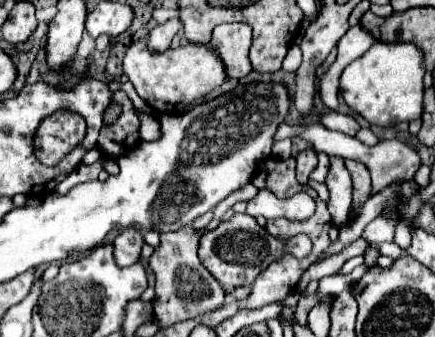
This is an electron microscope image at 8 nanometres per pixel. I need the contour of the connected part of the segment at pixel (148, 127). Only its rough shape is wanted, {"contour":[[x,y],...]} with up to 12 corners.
{"contour":[[148,113],[142,119],[140,139],[154,141],[160,137],[160,121]]}

